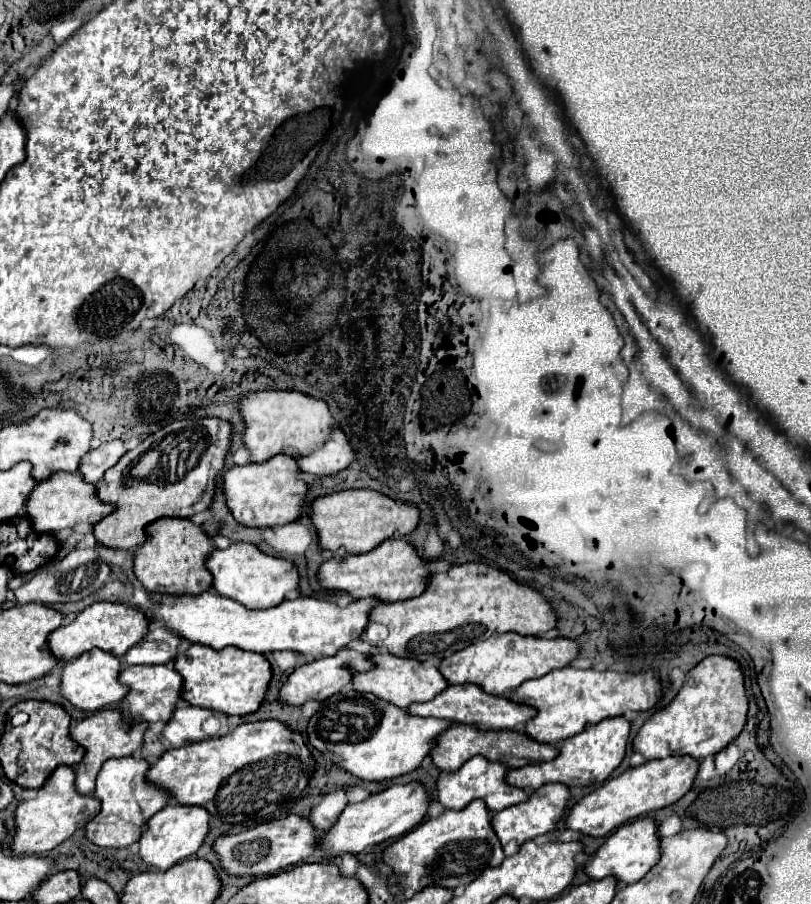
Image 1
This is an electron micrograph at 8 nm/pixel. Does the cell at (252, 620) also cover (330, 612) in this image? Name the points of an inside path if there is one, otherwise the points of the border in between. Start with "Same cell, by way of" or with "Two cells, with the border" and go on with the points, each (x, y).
Same cell, by way of (307, 619)

